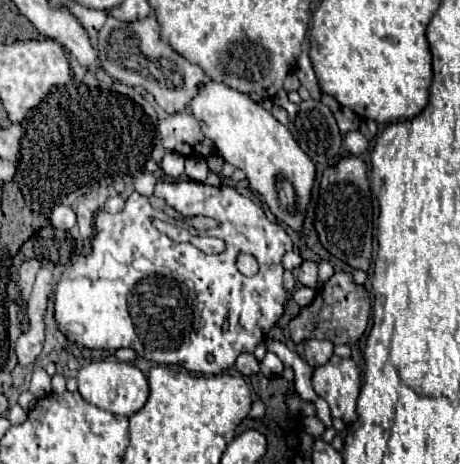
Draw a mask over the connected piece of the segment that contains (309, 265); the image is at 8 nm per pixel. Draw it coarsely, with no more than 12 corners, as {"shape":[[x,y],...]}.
{"shape":[[305,260],[297,277],[303,285],[315,287],[318,267]]}

